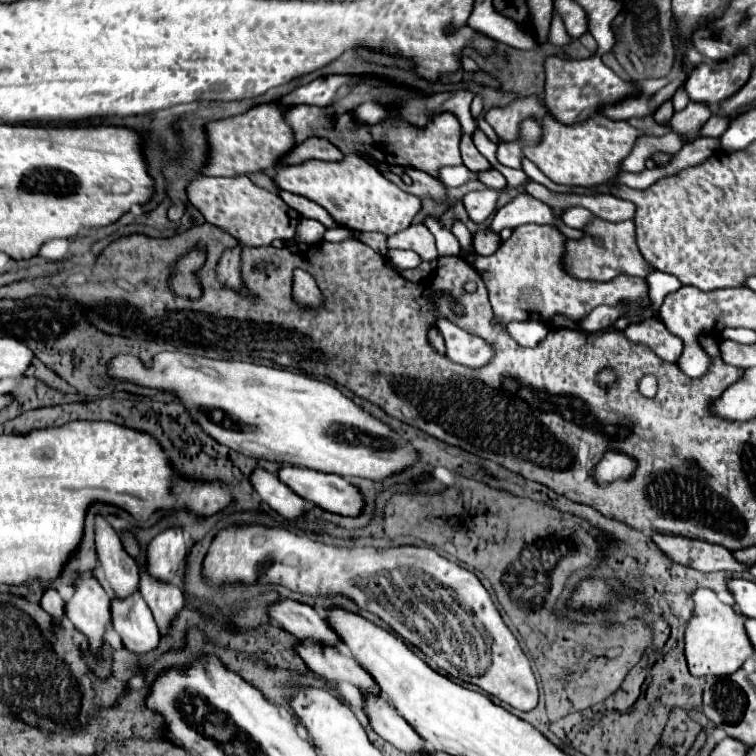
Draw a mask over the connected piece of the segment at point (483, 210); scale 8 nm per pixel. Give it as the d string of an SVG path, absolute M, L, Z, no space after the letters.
M485 189L485 191L467 193L463 197L463 203L465 203L465 209L473 221L485 221L495 211L497 199L499 199L499 191Z

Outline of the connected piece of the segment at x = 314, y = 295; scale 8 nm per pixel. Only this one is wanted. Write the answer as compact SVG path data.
M303 269L293 271L293 297L299 299L303 305L319 305L321 303L321 293L315 283L315 279L305 273Z

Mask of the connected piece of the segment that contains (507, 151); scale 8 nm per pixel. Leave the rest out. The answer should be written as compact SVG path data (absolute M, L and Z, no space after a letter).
M501 143L497 149L497 161L505 167L521 169L521 143Z

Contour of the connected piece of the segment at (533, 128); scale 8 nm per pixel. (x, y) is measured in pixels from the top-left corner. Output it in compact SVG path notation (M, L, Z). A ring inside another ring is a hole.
M525 119L525 123L521 123L521 133L523 143L537 143L537 139L541 137L541 127L537 125L535 119Z

